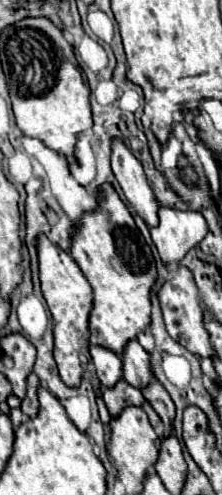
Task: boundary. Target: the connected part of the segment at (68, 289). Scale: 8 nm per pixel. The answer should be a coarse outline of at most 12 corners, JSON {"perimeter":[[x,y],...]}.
{"perimeter":[[39,235],[39,279],[55,361],[79,387],[93,289],[69,253]]}

